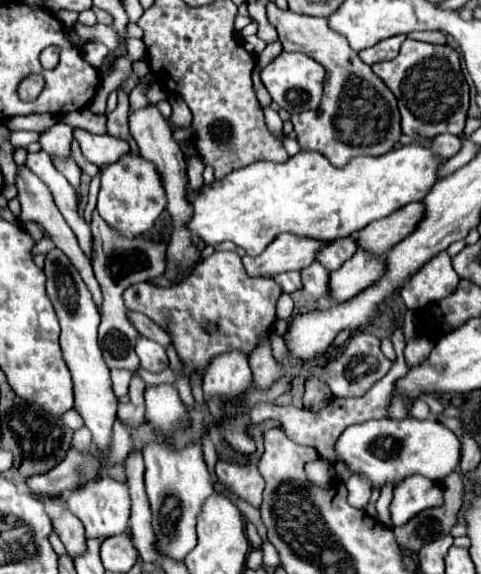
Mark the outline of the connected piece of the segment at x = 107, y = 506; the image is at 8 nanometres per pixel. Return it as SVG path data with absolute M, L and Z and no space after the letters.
M101 477L95 483L87 483L85 487L73 491L67 499L69 511L83 523L85 527L85 537L95 539L95 537L113 537L119 533L127 531L129 523L129 493L127 485L115 481L113 477Z

